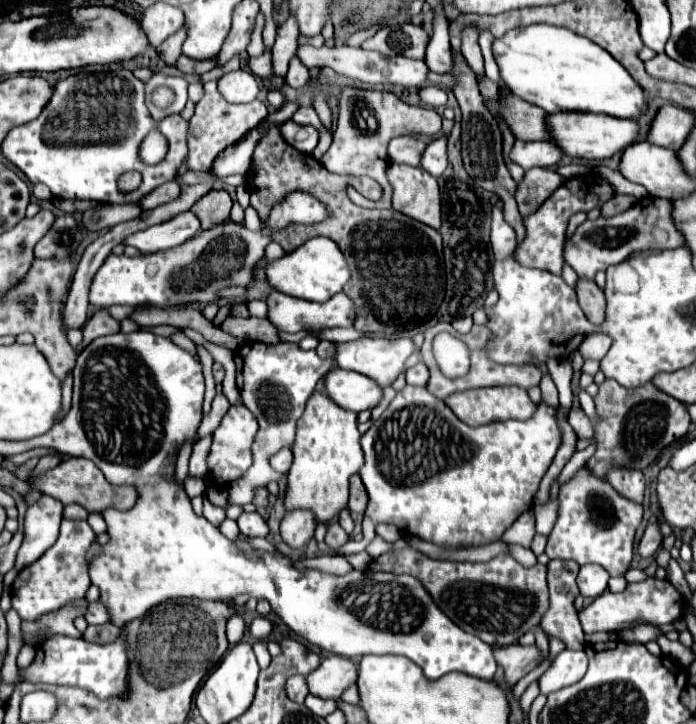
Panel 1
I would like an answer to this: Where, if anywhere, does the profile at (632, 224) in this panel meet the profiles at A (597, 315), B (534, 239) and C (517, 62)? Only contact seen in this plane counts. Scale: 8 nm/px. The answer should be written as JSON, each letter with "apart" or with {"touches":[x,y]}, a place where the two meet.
{"A":{"touches":[586,279]},"B":{"touches":[563,251]},"C":"apart"}

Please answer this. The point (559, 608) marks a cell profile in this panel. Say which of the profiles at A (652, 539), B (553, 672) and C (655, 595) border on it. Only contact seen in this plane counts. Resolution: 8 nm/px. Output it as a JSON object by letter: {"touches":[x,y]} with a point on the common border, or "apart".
{"A":"apart","B":{"touches":[574,649]},"C":{"touches":[581,624]}}

